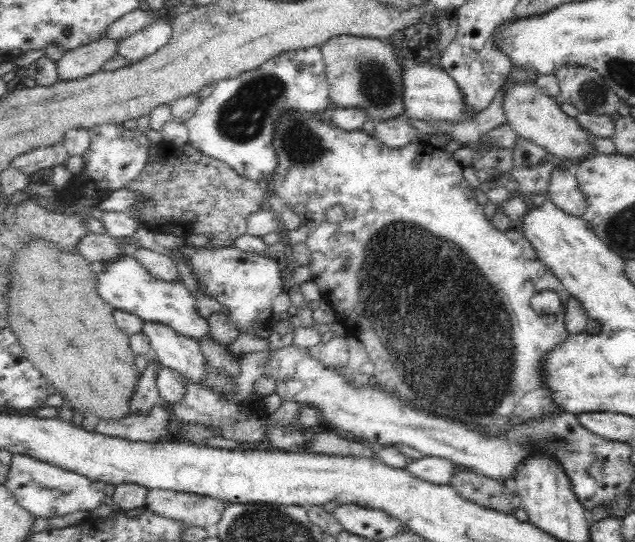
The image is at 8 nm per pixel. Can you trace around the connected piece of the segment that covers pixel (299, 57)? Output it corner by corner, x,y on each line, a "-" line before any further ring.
317,45
281,53
257,69
218,82
186,123
188,147
222,161
247,179
267,185
276,166
271,147
276,117
288,109
314,114
324,111
330,98
325,67

